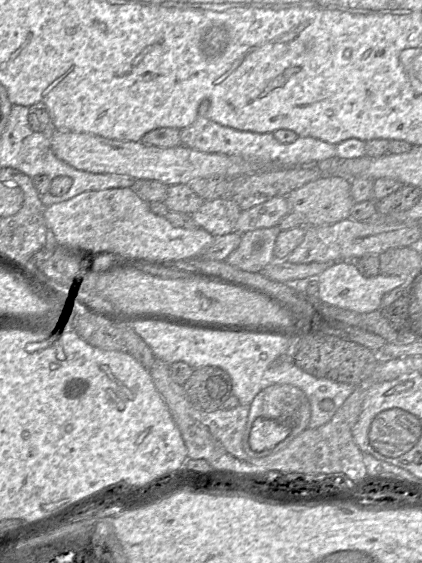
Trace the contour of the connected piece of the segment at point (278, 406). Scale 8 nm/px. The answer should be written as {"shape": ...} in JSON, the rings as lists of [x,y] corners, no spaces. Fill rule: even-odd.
{"shape":[[[277,384],[260,391],[250,404],[247,423],[242,437],[242,447],[252,458],[262,458],[287,447],[304,430],[309,428],[311,416],[310,403],[305,393],[298,387]],[[258,417],[276,421],[292,420],[291,433],[273,449],[261,452],[254,451],[249,445],[249,434],[254,421]]]}

